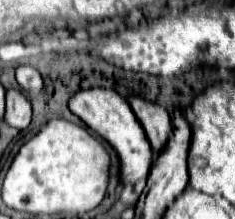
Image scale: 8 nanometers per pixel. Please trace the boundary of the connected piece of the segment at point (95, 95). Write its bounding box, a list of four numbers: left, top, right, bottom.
[69,88,153,186]

